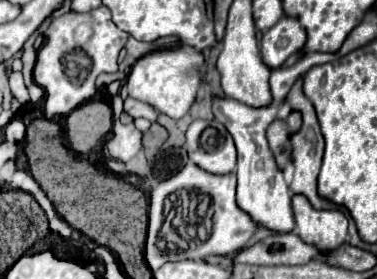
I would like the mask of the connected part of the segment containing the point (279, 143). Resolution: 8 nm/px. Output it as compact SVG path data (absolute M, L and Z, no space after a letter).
M291 112L287 120L283 122L273 122L269 128L267 128L267 138L269 138L269 146L275 154L275 160L277 160L277 166L283 168L285 162L287 162L287 150L285 150L285 140L297 132L301 126L301 116L297 112Z

